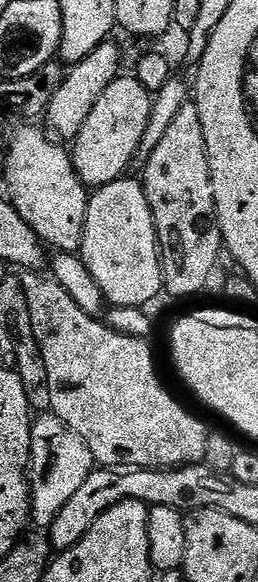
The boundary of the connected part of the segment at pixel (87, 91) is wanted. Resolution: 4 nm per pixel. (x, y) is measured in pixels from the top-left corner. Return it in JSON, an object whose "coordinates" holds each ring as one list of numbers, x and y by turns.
{"coordinates":[[114,42,101,44,96,50,92,50,92,54,88,54,88,58,84,58,84,62,73,65,63,75,56,94,52,94,52,102,48,102,46,107,44,124,47,125,45,124,45,127,59,141,73,142,80,134,84,122,88,122,88,114,92,114,92,109,96,107,100,94,104,94,104,90,108,90,108,86,112,86,112,82,118,79,123,71,121,68,122,52,114,45]]}

